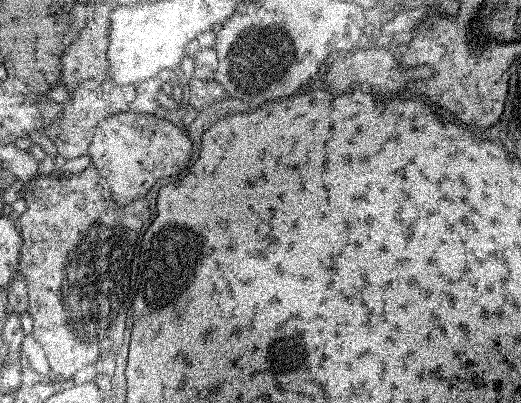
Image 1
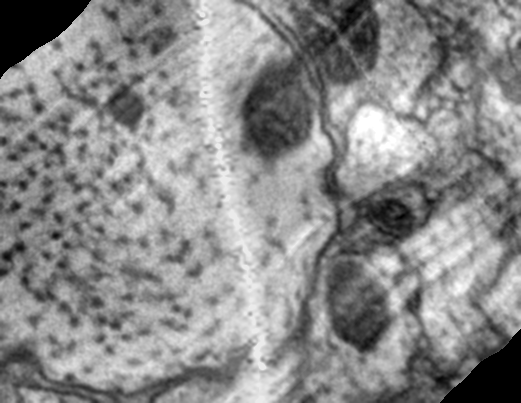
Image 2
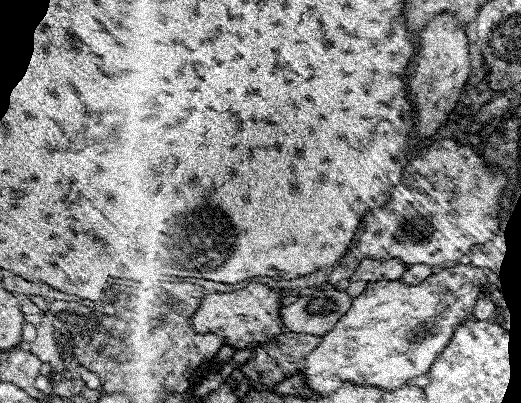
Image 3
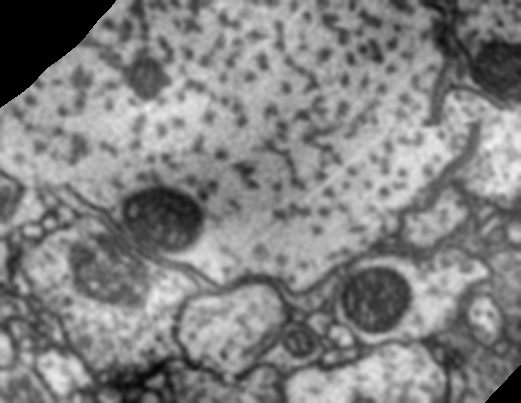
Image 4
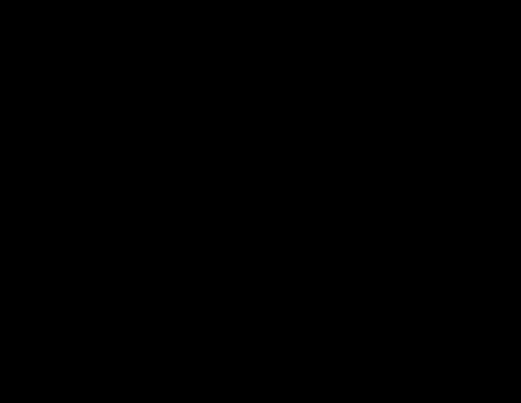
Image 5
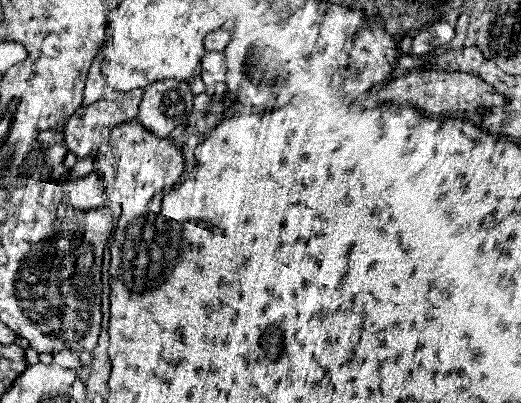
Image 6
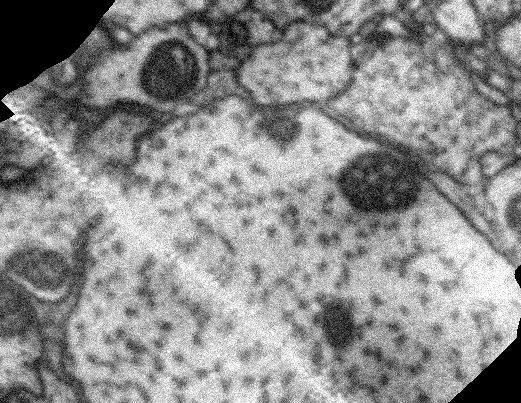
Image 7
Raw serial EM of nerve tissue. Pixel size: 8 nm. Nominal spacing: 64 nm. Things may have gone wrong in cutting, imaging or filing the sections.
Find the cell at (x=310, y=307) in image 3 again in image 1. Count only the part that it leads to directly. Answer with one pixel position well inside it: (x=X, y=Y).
(x=167, y=95)

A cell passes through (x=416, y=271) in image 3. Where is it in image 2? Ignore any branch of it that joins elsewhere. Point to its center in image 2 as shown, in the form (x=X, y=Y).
(x=408, y=280)

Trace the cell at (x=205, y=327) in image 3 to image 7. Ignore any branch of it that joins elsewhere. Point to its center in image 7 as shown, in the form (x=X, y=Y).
(x=310, y=63)

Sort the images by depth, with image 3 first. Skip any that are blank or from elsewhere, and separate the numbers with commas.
3, 6, 2, 1, 4, 7

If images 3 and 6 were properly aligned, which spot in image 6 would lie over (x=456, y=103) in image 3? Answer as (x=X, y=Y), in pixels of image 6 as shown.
(x=435, y=71)

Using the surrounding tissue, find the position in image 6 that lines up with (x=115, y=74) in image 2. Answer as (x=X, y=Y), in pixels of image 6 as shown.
(x=256, y=379)

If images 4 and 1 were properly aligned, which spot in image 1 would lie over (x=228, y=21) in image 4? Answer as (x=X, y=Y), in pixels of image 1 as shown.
(x=388, y=334)

